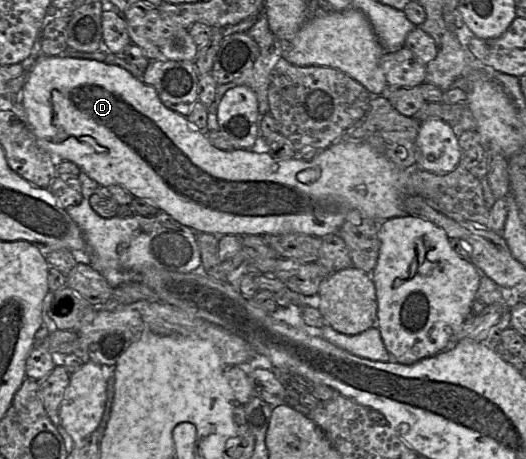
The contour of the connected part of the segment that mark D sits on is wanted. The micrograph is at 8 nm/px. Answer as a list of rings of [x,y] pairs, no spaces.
[[[41,55],[27,73],[26,82],[20,93],[20,103],[27,115],[27,125],[35,136],[38,145],[57,161],[71,161],[77,164],[81,171],[101,186],[117,185],[126,189],[133,196],[151,200],[161,211],[166,212],[181,224],[190,227],[194,232],[205,232],[215,236],[300,233],[320,238],[337,233],[350,212],[358,212],[364,220],[370,220],[377,225],[386,219],[407,214],[403,207],[403,198],[406,196],[406,175],[415,167],[400,169],[367,143],[332,143],[329,147],[320,150],[311,161],[301,161],[293,157],[278,159],[273,158],[268,153],[254,153],[248,149],[220,150],[209,142],[205,131],[193,127],[186,117],[167,108],[152,86],[116,65],[61,55]]]

